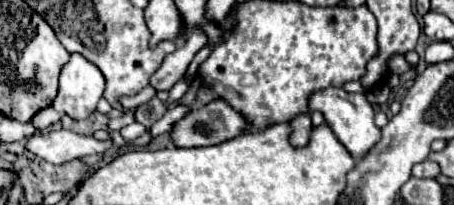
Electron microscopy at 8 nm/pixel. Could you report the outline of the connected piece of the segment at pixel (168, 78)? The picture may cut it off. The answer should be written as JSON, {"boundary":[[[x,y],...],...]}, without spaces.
{"boundary":[[[194,28],[194,32],[190,34],[188,42],[184,46],[178,46],[176,52],[168,54],[168,58],[164,60],[164,66],[160,66],[160,70],[152,76],[150,84],[156,90],[170,90],[172,84],[182,78],[182,74],[186,72],[186,66],[190,64],[190,60],[194,58],[194,54],[206,44],[206,32],[202,28]]]}

